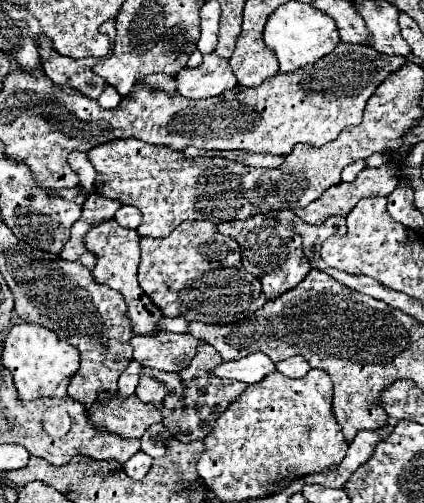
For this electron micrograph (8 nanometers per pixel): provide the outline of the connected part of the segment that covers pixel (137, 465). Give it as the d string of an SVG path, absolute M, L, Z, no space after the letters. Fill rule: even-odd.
M139 451L139 453L135 453L129 461L123 463L123 469L125 469L125 473L127 473L131 479L143 479L145 473L149 471L151 463L153 463L153 459L151 459L147 453Z

